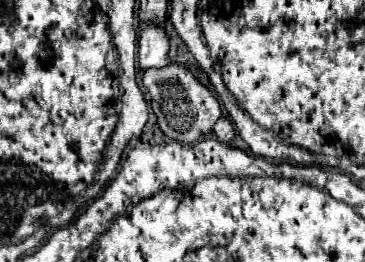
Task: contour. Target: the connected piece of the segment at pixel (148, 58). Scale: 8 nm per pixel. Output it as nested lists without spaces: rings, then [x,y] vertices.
[[[138,22],[140,40],[138,40],[138,56],[140,70],[160,68],[168,64],[168,36],[162,26],[152,26],[152,22]]]

